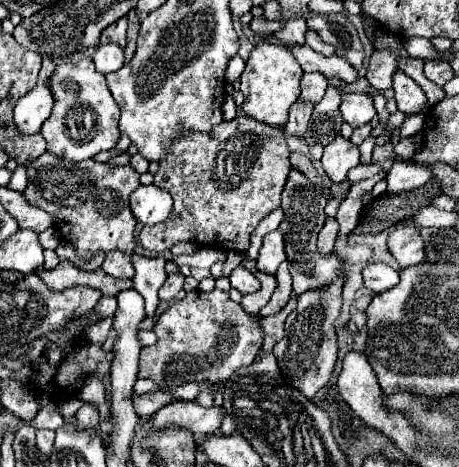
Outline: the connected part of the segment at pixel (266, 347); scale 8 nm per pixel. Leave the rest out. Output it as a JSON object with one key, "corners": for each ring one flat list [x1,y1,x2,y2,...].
{"corners":[[292,291,287,305,277,314,263,317,261,327,264,332,259,355,263,352,271,352,274,345,284,337,284,324,288,315,296,308,298,295]]}

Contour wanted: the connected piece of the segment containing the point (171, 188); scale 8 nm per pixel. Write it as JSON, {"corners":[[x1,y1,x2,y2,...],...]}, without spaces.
{"corners":[[246,115,220,123,210,135,184,133,184,137,172,143,170,153,160,163,160,171,154,175,154,185,174,197,174,213,164,223,144,225,140,231,142,247,152,253,164,253,180,241,190,241,204,247,244,253,250,247,250,235,260,219,280,207,280,195,290,173,288,155,288,145,278,127,270,127]]}

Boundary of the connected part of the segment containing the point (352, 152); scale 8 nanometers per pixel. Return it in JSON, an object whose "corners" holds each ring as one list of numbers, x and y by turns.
{"corners":[[336,135,336,139,324,147,322,167,334,183,346,181,346,173,358,163,360,163,360,149,342,135]]}

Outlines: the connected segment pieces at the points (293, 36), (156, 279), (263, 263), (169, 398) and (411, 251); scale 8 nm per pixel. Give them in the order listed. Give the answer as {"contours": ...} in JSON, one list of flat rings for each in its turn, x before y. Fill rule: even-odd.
{"contours":[[[292,17,284,21,282,29,274,33,276,39,280,39,284,45,304,45,304,31,306,31,306,19,304,17]],[[132,255,132,265,136,269,134,275,134,289,144,297,146,301,146,313,152,317,160,299,158,299,158,289,164,285,166,275,166,257,144,257,144,255]],[[272,231,264,237,262,241,262,249,260,249,260,255,256,259,256,267,258,271,266,273,266,275,274,275,278,265,286,259,286,253,284,253,284,237,280,235,280,231]],[[158,389,154,393,146,393,142,397,134,397,134,407,136,407,136,413,140,417,152,417,160,407,172,403,172,401,178,401,180,397,172,391,164,391,164,389]],[[412,225,396,227,388,235,388,249,400,267,418,265,424,261,424,241,420,237,420,229]]]}

